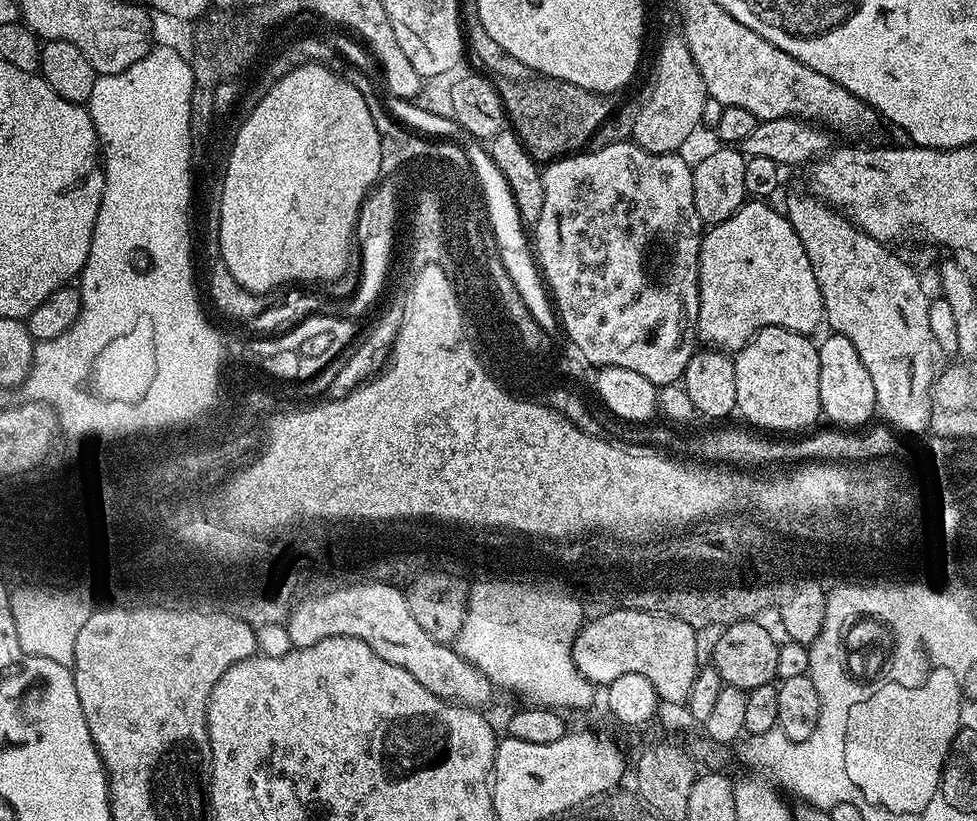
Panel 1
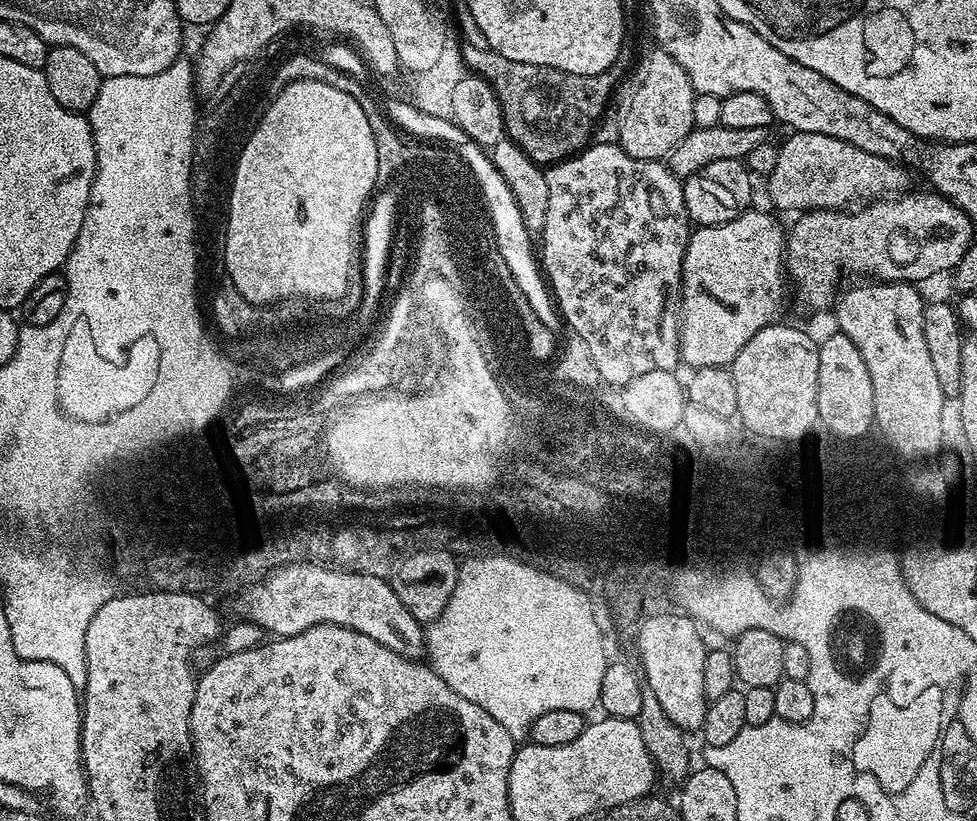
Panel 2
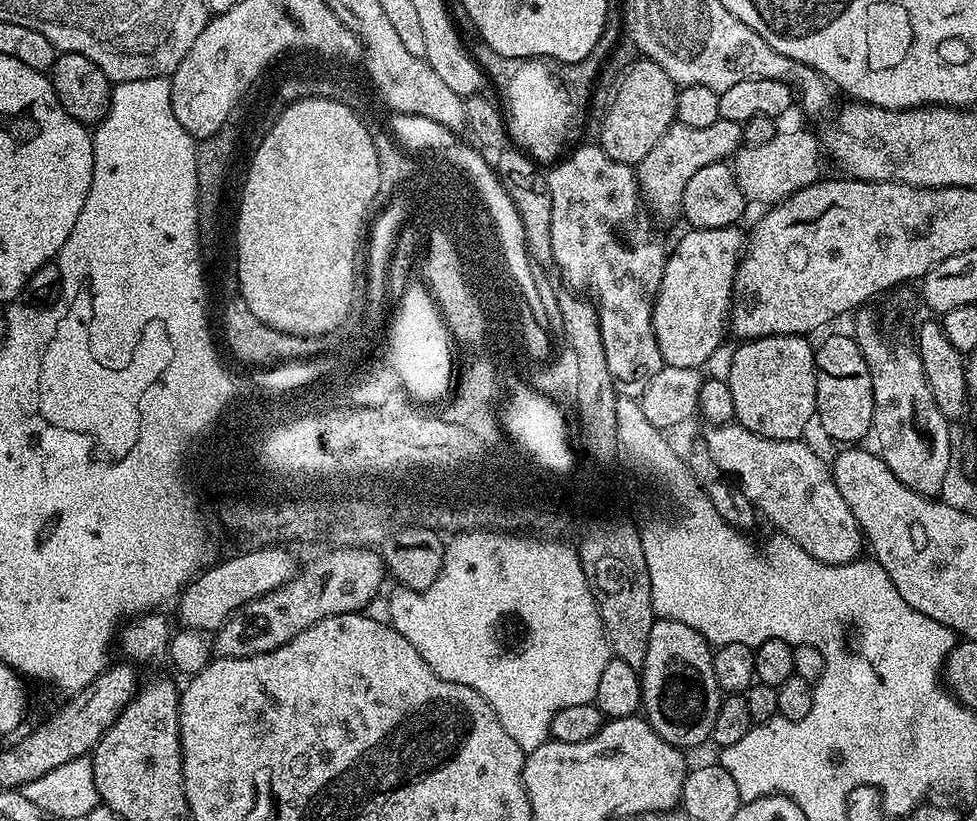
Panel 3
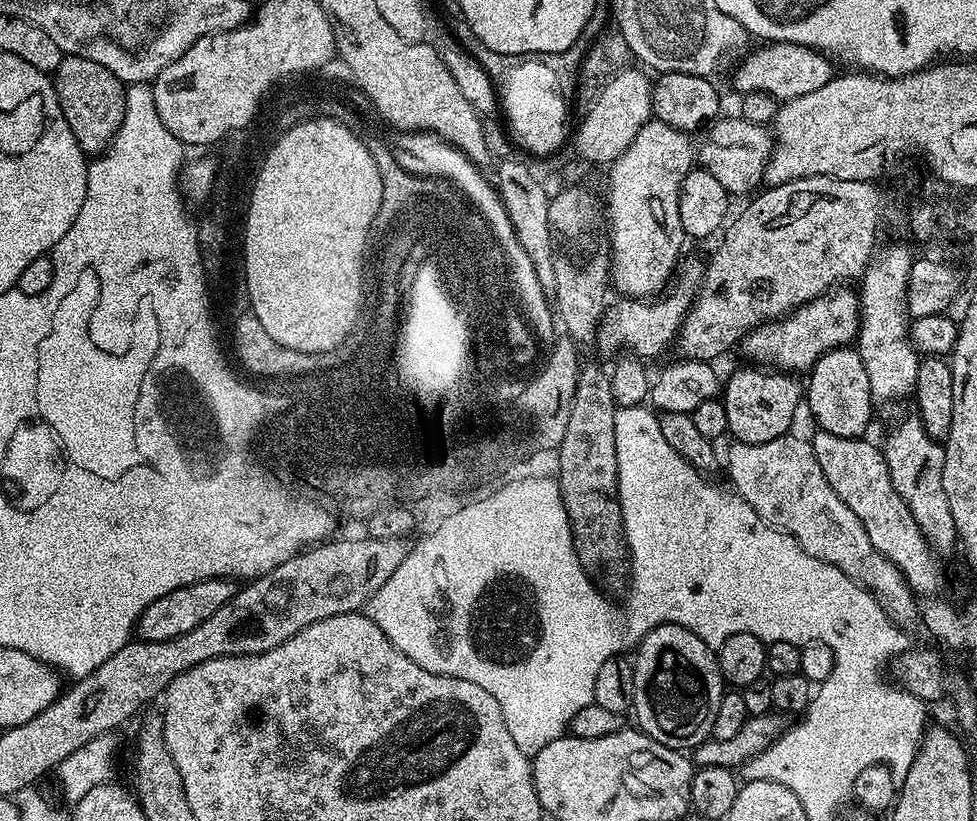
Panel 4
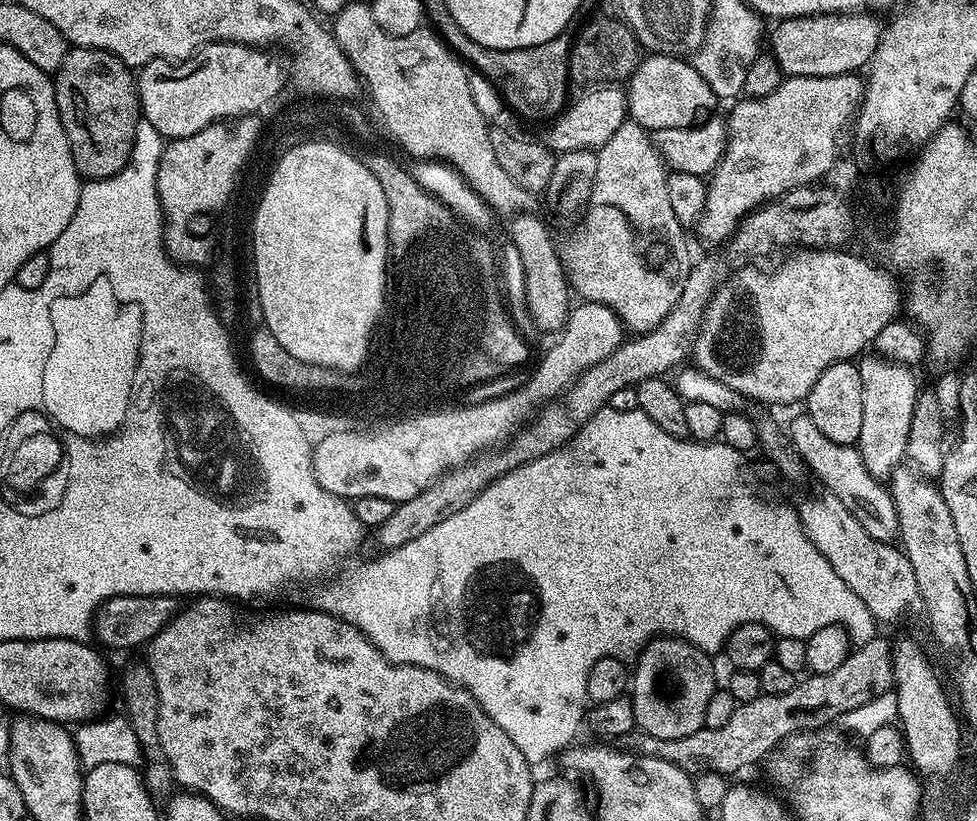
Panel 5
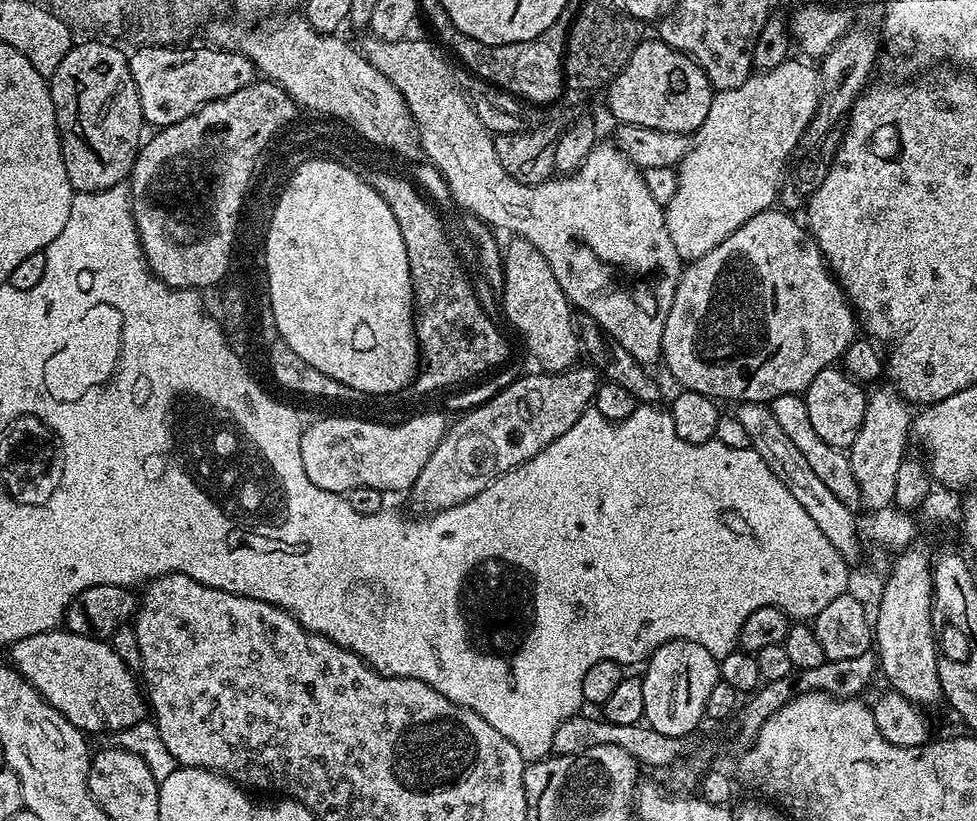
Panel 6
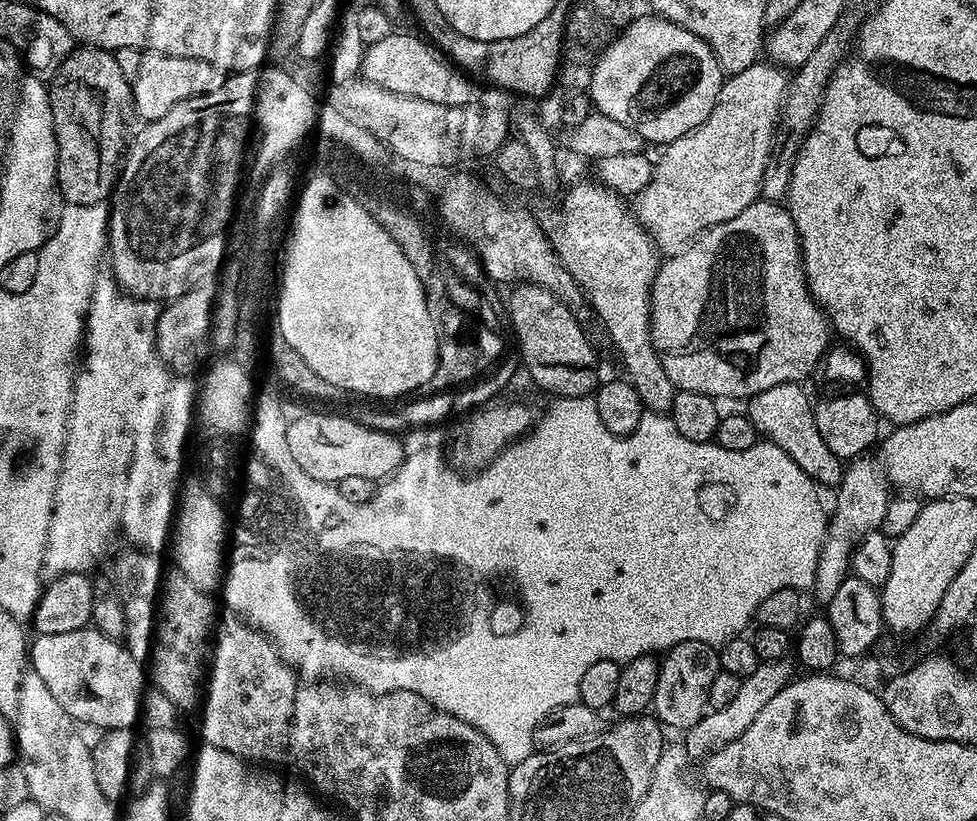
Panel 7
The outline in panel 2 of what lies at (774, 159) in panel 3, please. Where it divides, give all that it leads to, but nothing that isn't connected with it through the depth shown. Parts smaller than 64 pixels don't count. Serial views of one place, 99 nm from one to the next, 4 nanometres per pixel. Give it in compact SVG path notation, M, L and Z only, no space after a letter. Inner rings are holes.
M792 132L788 141L780 144L778 163L767 176L768 196L776 208L791 214L803 214L814 208L851 209L881 198L891 198L909 191L909 169L905 165L886 158L878 158L878 154L866 154L858 146L850 146L850 142L842 142L838 138L830 138L830 134L810 134L809 132Z

